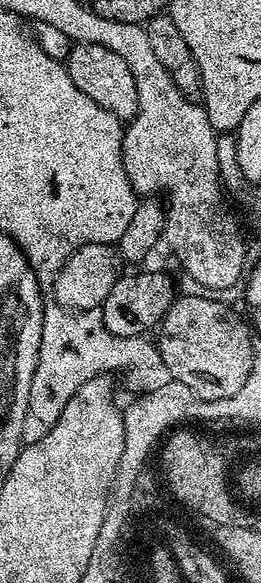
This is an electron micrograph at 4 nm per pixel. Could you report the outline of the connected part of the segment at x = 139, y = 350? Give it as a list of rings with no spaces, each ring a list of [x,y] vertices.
[[[58,304],[44,305],[41,348],[27,405],[30,417],[41,426],[50,426],[60,418],[65,404],[81,385],[94,378],[115,376],[118,370],[128,378],[128,384],[137,394],[148,394],[169,384],[173,381],[169,368],[165,368],[165,360],[161,360],[158,345],[149,339],[147,336],[113,336],[105,328],[102,309],[72,312]]]

